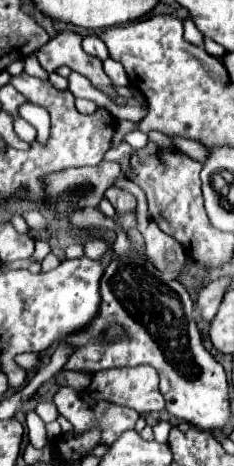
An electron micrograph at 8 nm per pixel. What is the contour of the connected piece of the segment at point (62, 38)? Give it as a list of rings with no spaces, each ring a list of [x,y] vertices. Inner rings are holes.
[[[71,30],[59,32],[43,48],[39,48],[39,52],[35,52],[35,56],[39,58],[41,66],[49,74],[55,72],[59,66],[69,66],[71,70],[87,76],[93,82],[93,86],[97,90],[101,90],[103,94],[107,94],[109,98],[115,96],[115,88],[113,88],[111,80],[107,78],[107,74],[103,72],[101,60],[83,52],[81,36],[77,32],[71,32]]]

